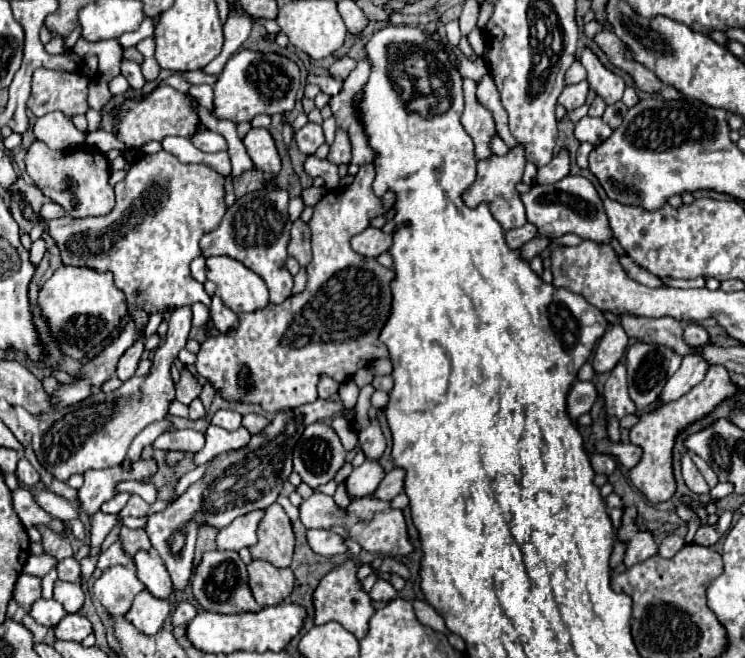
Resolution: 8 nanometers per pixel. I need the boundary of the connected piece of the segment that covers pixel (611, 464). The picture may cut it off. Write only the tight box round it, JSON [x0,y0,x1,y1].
[591,454,617,474]

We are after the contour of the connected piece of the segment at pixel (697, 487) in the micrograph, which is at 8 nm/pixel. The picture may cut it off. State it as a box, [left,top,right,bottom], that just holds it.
[681,452,709,494]

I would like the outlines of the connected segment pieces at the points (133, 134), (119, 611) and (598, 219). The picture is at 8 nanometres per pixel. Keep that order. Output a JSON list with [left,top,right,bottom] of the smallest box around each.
[[113,86,199,148],[95,566,145,616],[521,174,615,244]]

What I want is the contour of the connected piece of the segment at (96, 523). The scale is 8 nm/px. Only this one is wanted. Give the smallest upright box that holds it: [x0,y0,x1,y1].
[89,510,119,554]

